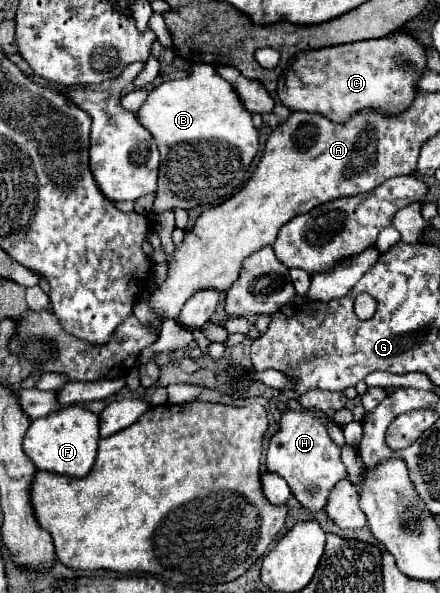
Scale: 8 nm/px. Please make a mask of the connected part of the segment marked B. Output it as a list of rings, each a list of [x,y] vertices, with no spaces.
[[[194,64],[192,74],[184,78],[164,80],[156,86],[144,104],[138,110],[138,122],[154,136],[158,152],[160,152],[160,174],[158,174],[158,190],[154,212],[166,212],[176,208],[196,208],[196,206],[214,206],[220,204],[232,190],[238,190],[246,178],[248,166],[256,156],[260,142],[258,132],[252,126],[252,118],[248,110],[244,110],[240,98],[234,94],[234,88],[220,78],[214,66],[208,64]]]

